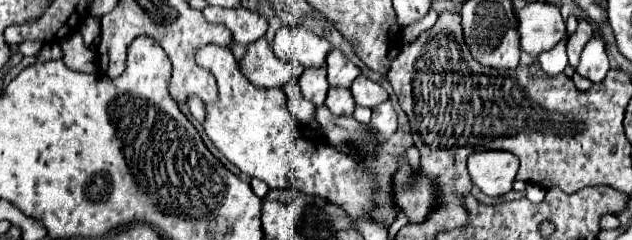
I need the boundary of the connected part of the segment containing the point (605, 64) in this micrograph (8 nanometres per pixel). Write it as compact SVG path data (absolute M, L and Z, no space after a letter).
M593 35L581 53L577 73L581 73L581 77L591 79L593 83L599 83L605 79L607 71L609 71L609 59L605 51L605 41L601 35Z

